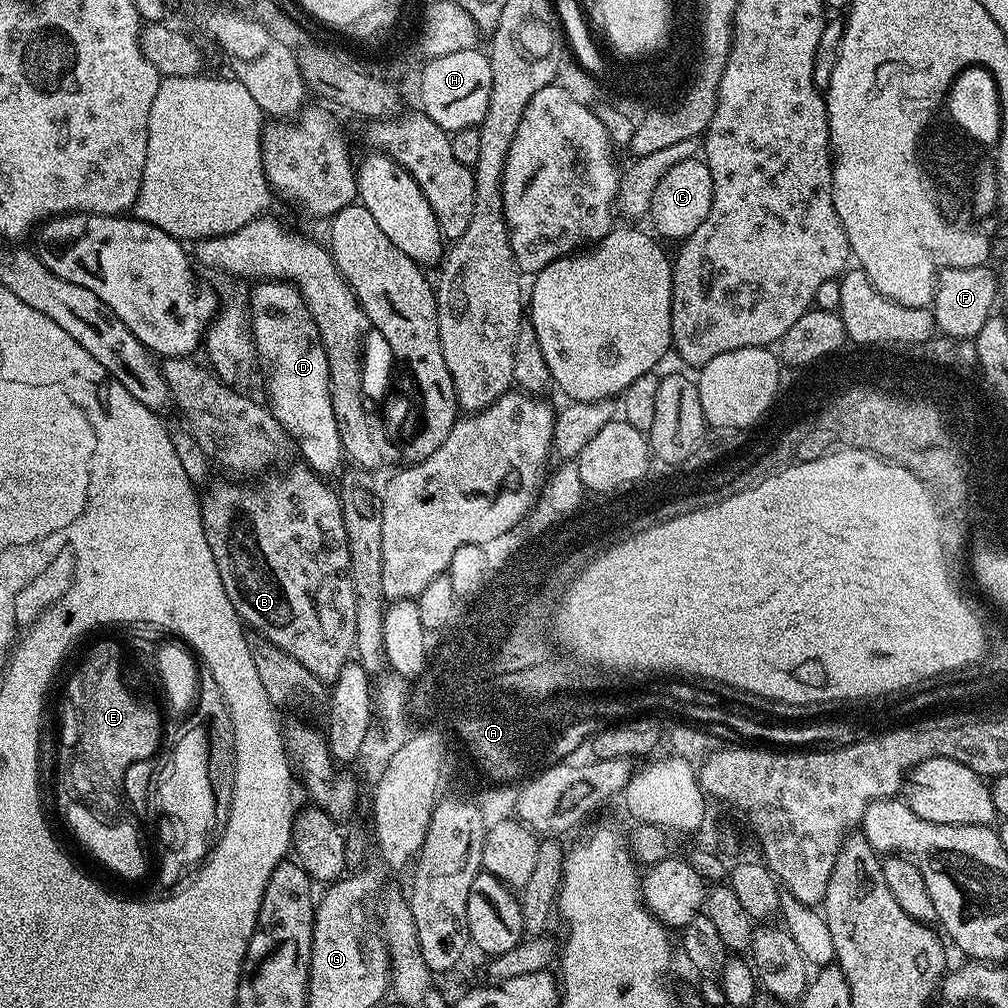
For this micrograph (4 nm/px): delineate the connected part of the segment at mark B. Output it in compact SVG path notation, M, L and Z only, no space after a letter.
M307 466L292 468L285 476L280 476L277 480L268 480L265 484L258 485L257 488L247 488L244 485L247 483L233 482L231 479L224 478L221 484L212 482L207 485L208 493L200 496L200 513L202 514L202 526L206 530L206 542L210 542L210 554L214 554L218 574L222 574L222 586L226 586L226 594L234 610L240 615L240 619L253 633L279 646L283 652L290 654L290 658L302 662L302 666L306 666L310 674L314 674L319 680L331 682L340 673L342 666L349 663L353 655L356 643L356 623L354 622L354 586L348 573L350 550L346 542L346 526L342 518L337 489L330 488L327 482L329 481L323 475L317 475Z

